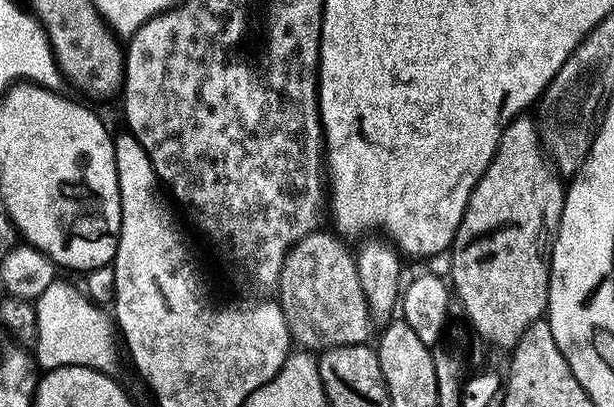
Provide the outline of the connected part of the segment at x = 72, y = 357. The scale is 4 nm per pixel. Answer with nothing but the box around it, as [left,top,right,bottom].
[34,278,118,373]

